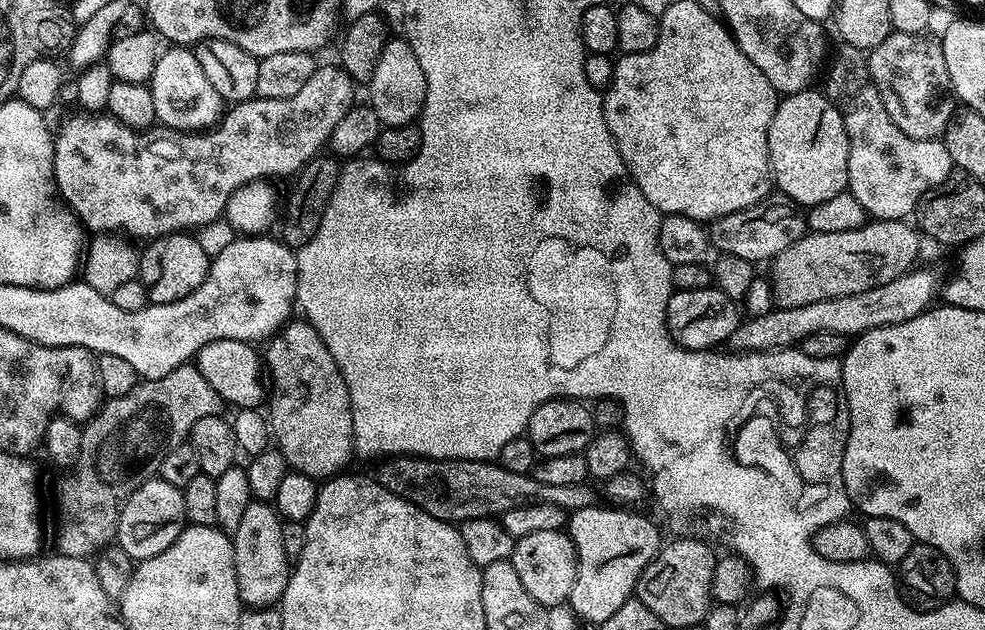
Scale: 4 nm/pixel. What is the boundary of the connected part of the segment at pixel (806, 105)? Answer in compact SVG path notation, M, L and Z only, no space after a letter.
M812 91L787 93L777 103L768 135L768 157L775 187L781 188L791 203L805 209L846 191L850 158L842 114L838 114L823 91Z

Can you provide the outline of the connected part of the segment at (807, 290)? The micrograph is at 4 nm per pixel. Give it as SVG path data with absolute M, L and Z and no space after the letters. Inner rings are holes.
M872 220L861 228L841 230L839 234L808 232L798 242L782 250L782 254L774 257L770 283L775 303L782 308L807 306L810 302L822 302L822 298L862 294L862 290L874 290L874 286L886 286L886 282L894 282L894 278L909 271L917 263L916 255L920 252L921 233L911 223L909 224L904 220Z

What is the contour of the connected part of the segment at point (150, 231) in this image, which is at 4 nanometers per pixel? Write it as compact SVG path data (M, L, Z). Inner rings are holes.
M335 63L317 67L316 73L294 94L294 98L266 98L261 100L253 98L244 100L240 104L232 104L231 107L221 115L218 123L207 130L177 130L165 128L163 126L153 126L147 130L140 130L126 126L118 122L115 118L107 114L97 114L95 111L80 110L77 116L72 116L57 131L54 136L54 174L56 175L56 189L60 191L60 199L68 205L69 209L80 221L81 225L92 234L122 234L133 236L136 240L151 242L159 239L160 236L168 236L172 232L188 232L193 229L199 230L207 227L208 224L215 223L221 219L228 211L230 198L248 184L257 182L275 181L275 176L295 177L311 160L325 151L326 145L331 141L335 126L338 125L344 115L354 107L356 92L354 81L343 68Z

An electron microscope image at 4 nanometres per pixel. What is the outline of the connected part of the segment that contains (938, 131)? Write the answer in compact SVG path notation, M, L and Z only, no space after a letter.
M892 32L882 46L867 53L874 86L886 106L886 114L915 140L939 140L958 108L956 93L952 91L950 70L946 70L946 54L939 39L927 40L927 35Z

